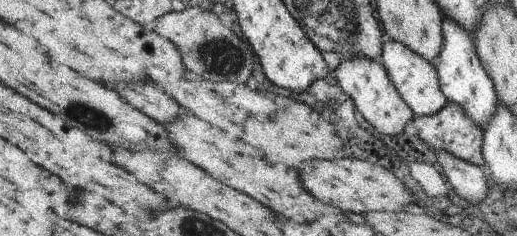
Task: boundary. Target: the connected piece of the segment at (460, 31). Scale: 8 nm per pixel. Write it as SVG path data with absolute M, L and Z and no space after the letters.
M449 16L443 17L441 22L442 49L434 59L432 66L435 68L439 89L443 92L447 102L459 104L465 115L477 124L481 131L497 105L496 93L491 79L479 58L477 57L472 36L466 32L456 21Z

